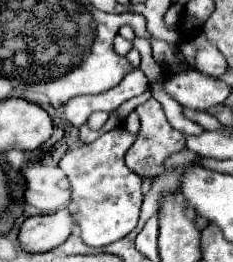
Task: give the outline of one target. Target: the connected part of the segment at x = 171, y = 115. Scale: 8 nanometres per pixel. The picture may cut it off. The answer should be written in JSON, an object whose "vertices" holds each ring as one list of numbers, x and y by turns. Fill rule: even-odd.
{"vertices":[[155,81,151,85,151,93,153,97,163,105,163,111,167,115,167,121,171,123,171,127,175,127,177,131,185,133,185,135,201,135,205,129,201,129,195,121,187,119,185,113,183,113,183,107,173,99,169,97,165,91,163,91,163,81]]}

